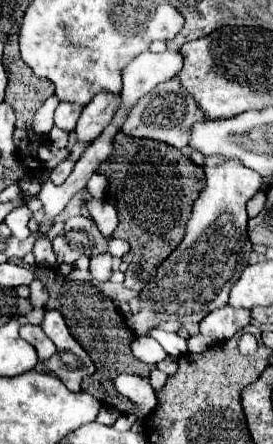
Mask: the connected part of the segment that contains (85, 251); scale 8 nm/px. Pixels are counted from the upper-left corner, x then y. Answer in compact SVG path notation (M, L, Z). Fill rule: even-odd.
M74 216L64 224L64 232L54 238L54 254L58 264L74 264L82 256L94 256L108 250L104 238L92 218Z

